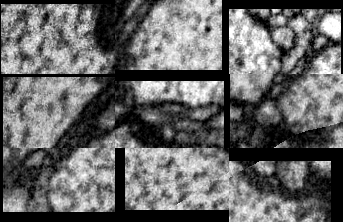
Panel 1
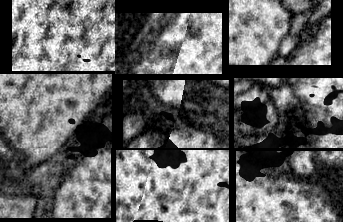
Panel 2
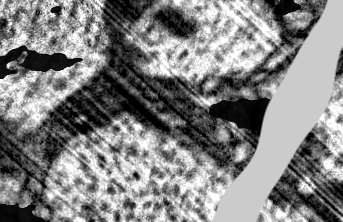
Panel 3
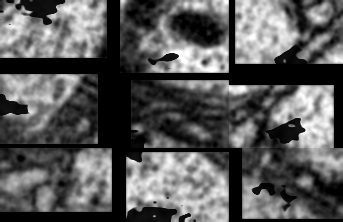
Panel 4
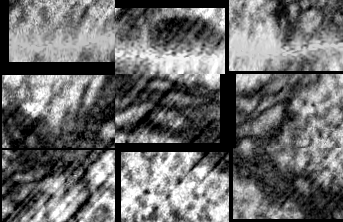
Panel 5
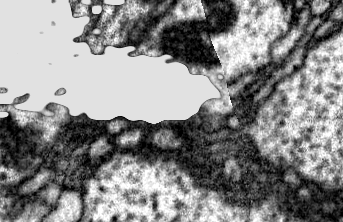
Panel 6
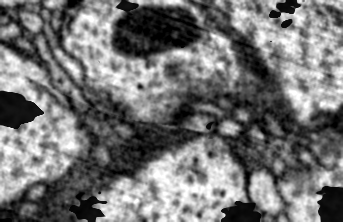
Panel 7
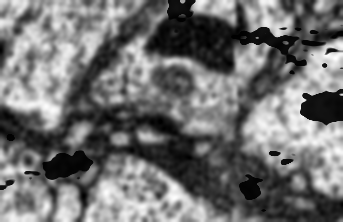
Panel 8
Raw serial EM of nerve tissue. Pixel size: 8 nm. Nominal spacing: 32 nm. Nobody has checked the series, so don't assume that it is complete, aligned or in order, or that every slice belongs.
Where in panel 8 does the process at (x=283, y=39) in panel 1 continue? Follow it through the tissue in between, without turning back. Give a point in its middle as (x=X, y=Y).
(x=327, y=4)

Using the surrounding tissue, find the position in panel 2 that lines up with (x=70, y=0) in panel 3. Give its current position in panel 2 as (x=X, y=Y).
(x=84, y=13)

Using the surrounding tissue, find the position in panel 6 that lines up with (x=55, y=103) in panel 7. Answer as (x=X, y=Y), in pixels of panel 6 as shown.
(x=274, y=91)

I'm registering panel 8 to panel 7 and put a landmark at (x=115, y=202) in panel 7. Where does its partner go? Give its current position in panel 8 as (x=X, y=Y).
(x=214, y=219)

